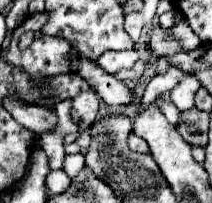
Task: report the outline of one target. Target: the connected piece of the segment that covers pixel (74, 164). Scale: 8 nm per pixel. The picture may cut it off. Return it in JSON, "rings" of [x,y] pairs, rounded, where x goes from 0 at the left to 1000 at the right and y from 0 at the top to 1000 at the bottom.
{"rings":[[[382,754],[307,764],[307,793],[316,793],[316,862],[325,862],[325,872],[354,872],[363,842],[401,813],[401,773],[382,764]]]}

